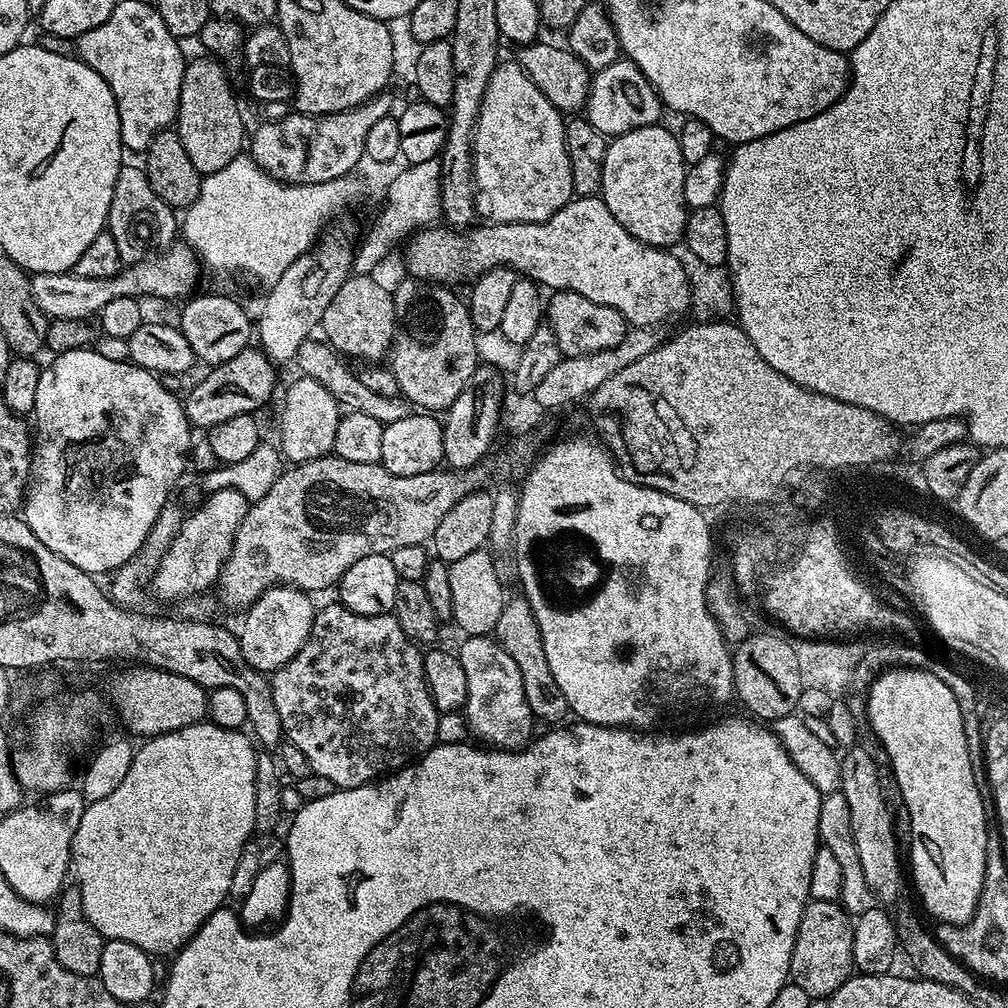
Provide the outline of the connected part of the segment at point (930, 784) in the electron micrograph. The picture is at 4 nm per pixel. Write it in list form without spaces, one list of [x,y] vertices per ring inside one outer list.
[[[893,666],[881,671],[867,685],[866,723],[876,724],[876,732],[880,732],[884,753],[888,756],[887,763],[901,791],[902,808],[908,811],[906,823],[912,828],[910,854],[916,892],[925,910],[933,916],[933,921],[963,926],[976,913],[980,895],[986,887],[990,812],[984,806],[985,796],[980,793],[970,766],[958,698],[954,698],[954,690],[950,690],[942,678],[934,678],[934,674],[925,668]]]

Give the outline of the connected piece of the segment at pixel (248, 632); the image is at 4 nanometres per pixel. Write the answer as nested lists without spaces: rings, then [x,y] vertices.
[[[277,584],[268,588],[243,613],[244,625],[238,629],[242,657],[259,670],[275,670],[282,667],[312,634],[312,620],[317,609],[312,608],[313,597],[298,588],[289,588],[287,584]]]

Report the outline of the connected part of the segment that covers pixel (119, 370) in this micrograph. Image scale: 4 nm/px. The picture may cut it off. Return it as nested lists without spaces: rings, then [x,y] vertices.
[[[95,347],[82,350],[70,350],[61,352],[51,357],[52,365],[45,367],[38,378],[38,398],[34,398],[32,412],[36,416],[36,428],[34,424],[34,443],[32,445],[32,468],[28,471],[28,486],[24,494],[22,505],[22,519],[38,534],[38,542],[42,546],[50,546],[54,554],[66,558],[66,562],[74,562],[78,570],[93,574],[111,574],[117,568],[128,563],[140,547],[146,542],[158,514],[169,503],[172,487],[180,480],[184,467],[188,464],[188,451],[192,448],[192,435],[194,429],[188,423],[184,413],[184,405],[181,397],[175,392],[166,390],[162,386],[159,375],[139,368],[128,360],[114,361],[102,357],[96,352]]]

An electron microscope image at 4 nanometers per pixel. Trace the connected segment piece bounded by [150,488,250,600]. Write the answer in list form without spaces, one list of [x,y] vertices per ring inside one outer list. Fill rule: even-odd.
[[[220,489],[209,493],[194,514],[189,513],[170,542],[166,554],[161,558],[150,579],[151,591],[156,591],[162,600],[182,600],[213,587],[218,581],[220,570],[232,552],[233,540],[238,526],[248,512],[250,503],[236,489]]]

